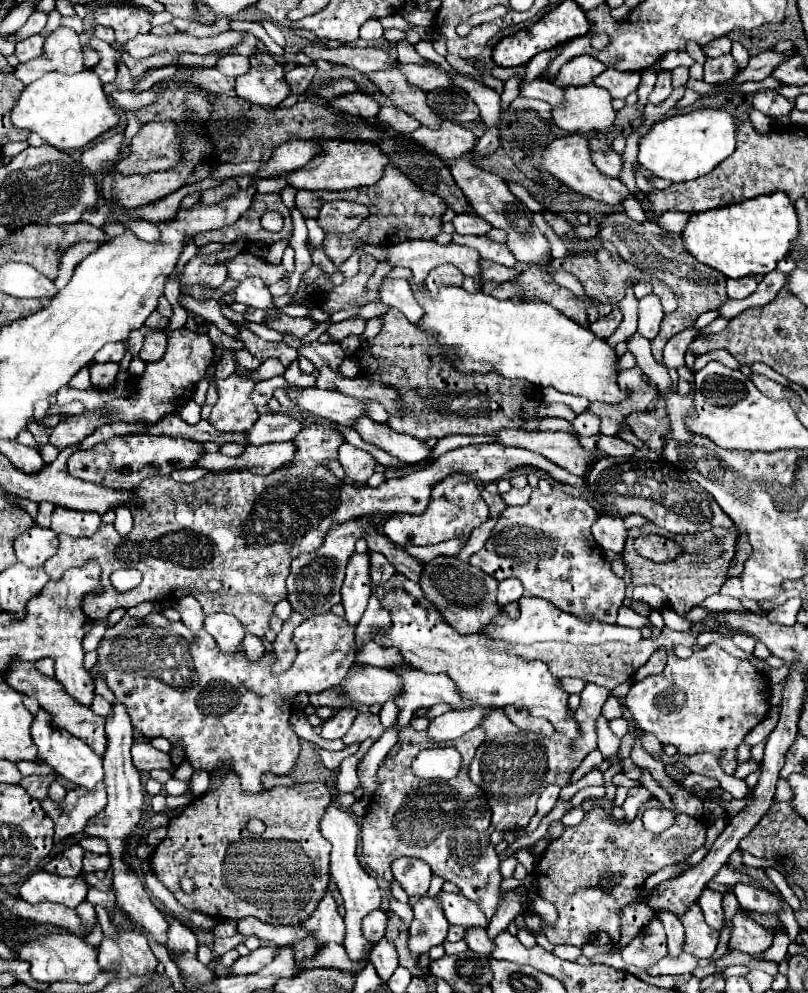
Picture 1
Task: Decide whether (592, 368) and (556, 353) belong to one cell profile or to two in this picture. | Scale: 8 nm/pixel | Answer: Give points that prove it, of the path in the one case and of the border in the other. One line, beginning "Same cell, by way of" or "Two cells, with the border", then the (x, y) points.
Same cell, by way of (574, 358)

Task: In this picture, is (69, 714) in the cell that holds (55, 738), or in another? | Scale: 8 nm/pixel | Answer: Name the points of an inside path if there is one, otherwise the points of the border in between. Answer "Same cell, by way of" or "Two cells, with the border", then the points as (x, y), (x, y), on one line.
Two cells, with the border (40, 708), (45, 709), (45, 711), (51, 714), (55, 727), (65, 729), (66, 732), (78, 737), (102, 758)

